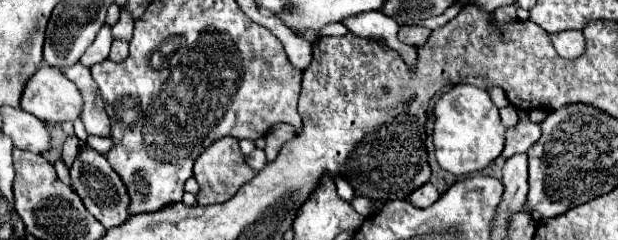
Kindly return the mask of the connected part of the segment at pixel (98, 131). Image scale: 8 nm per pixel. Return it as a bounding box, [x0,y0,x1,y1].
[61,62,109,136]

